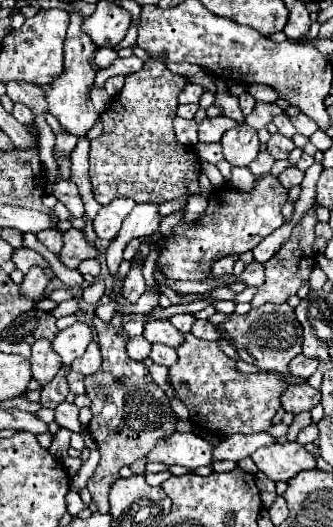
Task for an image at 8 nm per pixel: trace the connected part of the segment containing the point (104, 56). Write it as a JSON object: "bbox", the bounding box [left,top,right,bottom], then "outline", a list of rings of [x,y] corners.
{"bbox":[92,49,118,69],"outline":[[[96,49],[96,51],[94,51],[94,55],[92,55],[94,63],[96,63],[100,69],[110,67],[110,65],[112,65],[112,61],[114,61],[116,57],[118,57],[118,55],[116,55],[116,51],[112,51],[112,49]]]}

